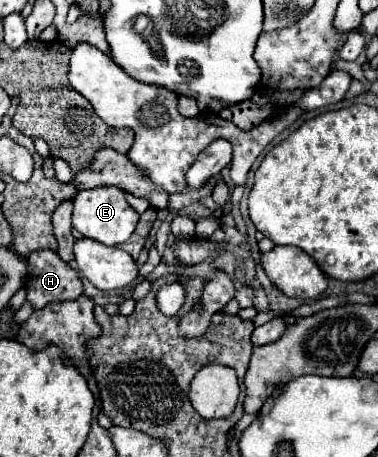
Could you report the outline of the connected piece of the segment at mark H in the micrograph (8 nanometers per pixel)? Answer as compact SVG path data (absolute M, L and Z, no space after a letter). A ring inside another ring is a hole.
M38 250L28 256L28 300L34 308L52 302L76 300L82 294L82 282L76 268L62 262L52 250Z

